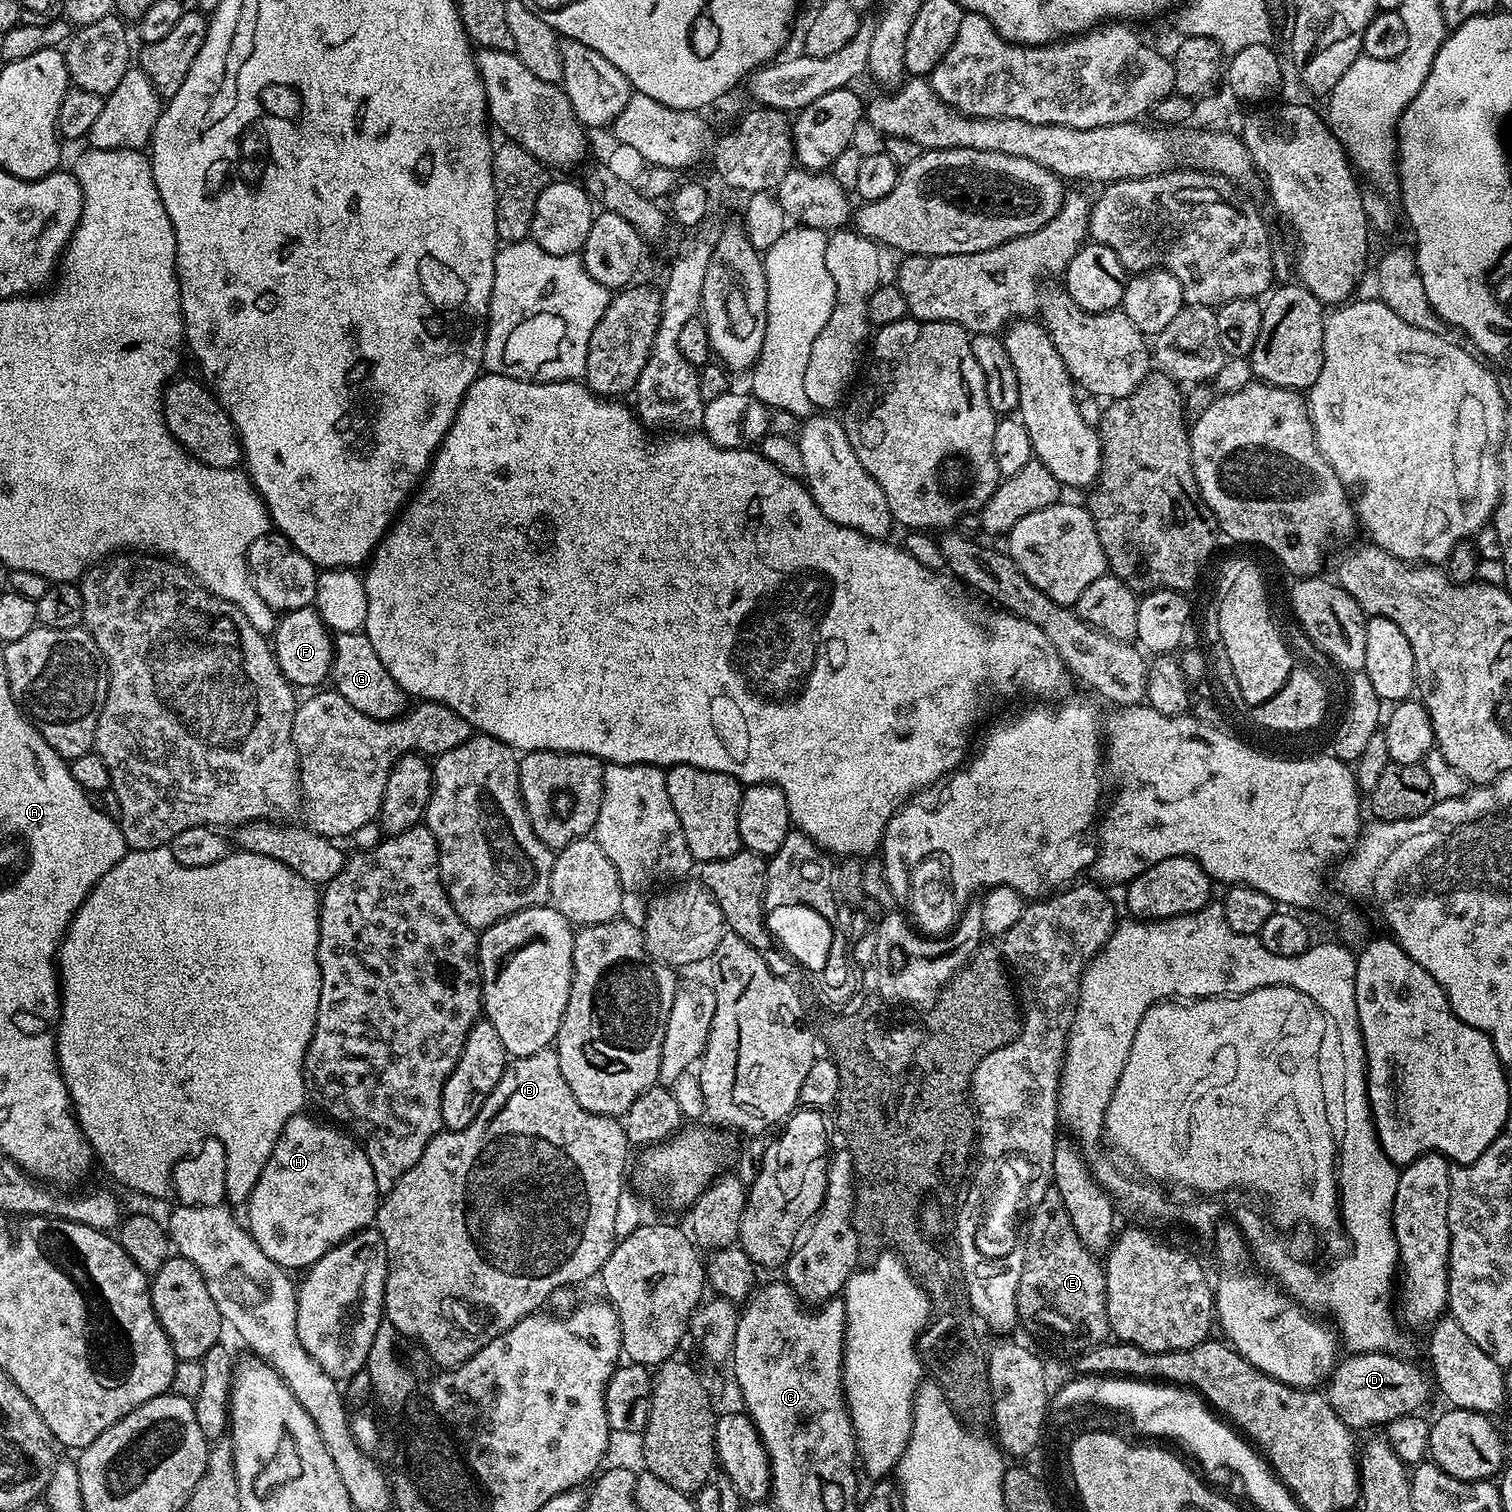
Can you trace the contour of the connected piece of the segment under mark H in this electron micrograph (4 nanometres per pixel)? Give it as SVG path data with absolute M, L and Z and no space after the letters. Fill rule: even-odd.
M307 1114L290 1118L246 1201L248 1233L258 1242L262 1254L285 1270L311 1268L331 1248L369 1227L376 1219L378 1193L370 1158L351 1135L328 1124L319 1124Z

